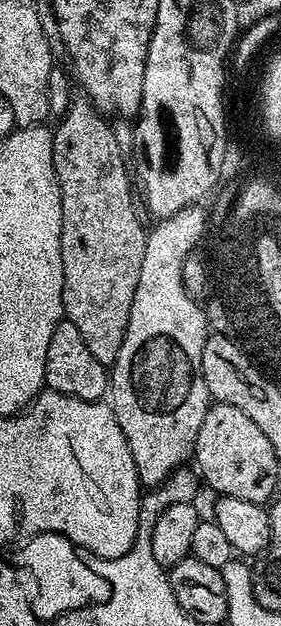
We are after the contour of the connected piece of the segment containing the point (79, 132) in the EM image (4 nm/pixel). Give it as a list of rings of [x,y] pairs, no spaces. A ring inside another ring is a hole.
[[[75,100],[66,110],[54,134],[54,166],[62,196],[62,266],[64,267],[64,291],[62,312],[65,320],[76,323],[76,331],[84,335],[88,351],[100,359],[104,366],[113,366],[120,355],[124,337],[128,331],[128,319],[132,311],[132,299],[140,283],[140,263],[144,263],[144,247],[148,236],[147,226],[142,226],[138,209],[134,206],[134,189],[130,186],[132,173],[126,170],[127,158],[122,157],[117,145],[115,126],[98,112],[93,101]]]

